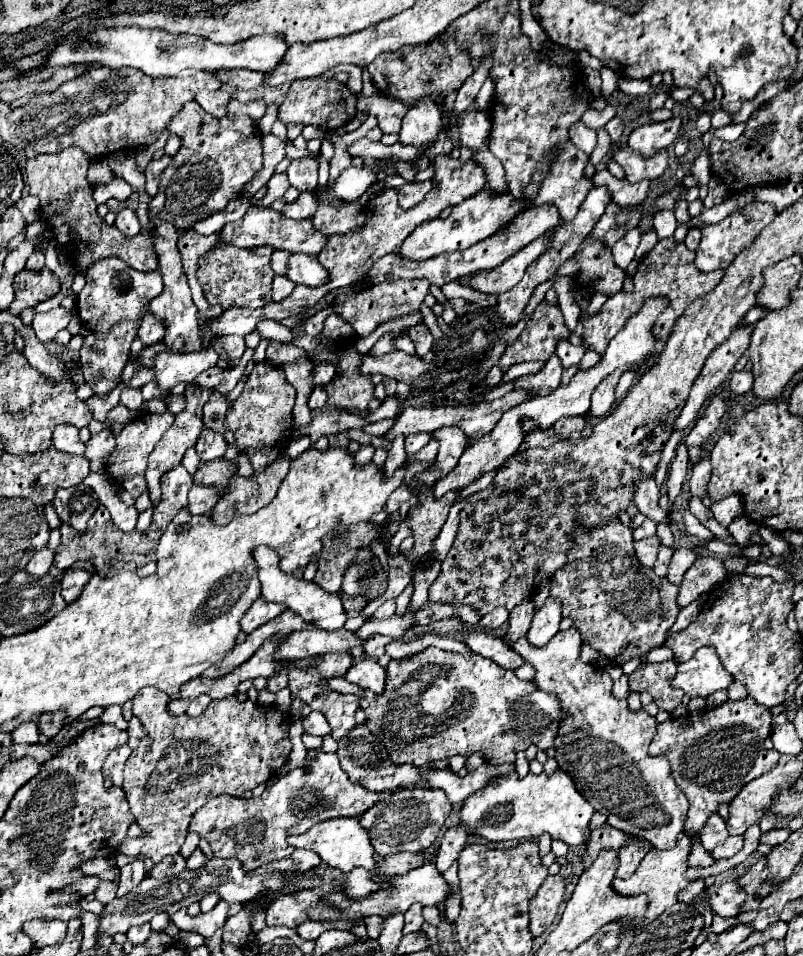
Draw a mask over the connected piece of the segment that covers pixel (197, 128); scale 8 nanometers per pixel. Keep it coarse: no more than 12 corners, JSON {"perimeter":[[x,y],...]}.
{"perimeter":[[196,102],[148,210],[188,230],[262,170],[256,124]]}

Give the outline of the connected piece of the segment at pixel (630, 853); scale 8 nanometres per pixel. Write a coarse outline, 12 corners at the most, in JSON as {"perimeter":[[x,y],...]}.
{"perimeter":[[646,840],[618,850],[616,878],[628,878],[652,848]]}

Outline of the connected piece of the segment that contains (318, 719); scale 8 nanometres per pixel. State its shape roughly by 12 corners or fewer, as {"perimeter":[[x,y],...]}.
{"perimeter":[[310,712],[302,724],[308,734],[330,734],[322,712]]}

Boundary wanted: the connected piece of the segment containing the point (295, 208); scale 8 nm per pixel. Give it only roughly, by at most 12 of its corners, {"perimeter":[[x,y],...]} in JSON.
{"perimeter":[[318,190],[300,192],[298,200],[286,204],[288,218],[312,218],[318,210]]}

